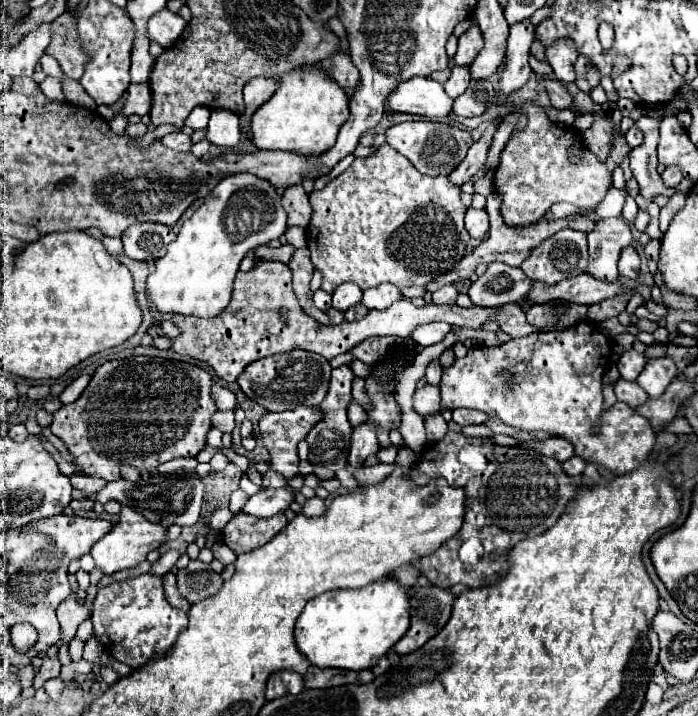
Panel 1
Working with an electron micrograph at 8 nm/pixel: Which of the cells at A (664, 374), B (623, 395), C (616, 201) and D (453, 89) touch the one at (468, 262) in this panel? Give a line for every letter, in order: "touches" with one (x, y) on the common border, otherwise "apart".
A: apart
B: apart
C: touches (580, 218)
D: apart

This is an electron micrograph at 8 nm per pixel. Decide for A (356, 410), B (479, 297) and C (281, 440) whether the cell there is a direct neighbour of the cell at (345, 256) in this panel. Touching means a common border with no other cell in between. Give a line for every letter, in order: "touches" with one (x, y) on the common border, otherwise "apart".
A: apart
B: apart
C: apart

